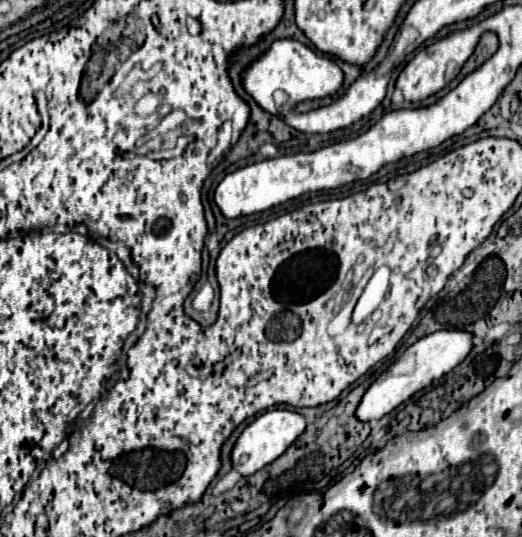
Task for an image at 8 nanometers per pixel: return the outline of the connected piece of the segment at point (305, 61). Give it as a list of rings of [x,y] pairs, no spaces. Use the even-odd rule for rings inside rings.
[[[294,39],[274,41],[272,47],[242,73],[242,85],[245,91],[250,93],[250,96],[261,108],[263,108],[263,99],[274,101],[280,111],[278,113],[280,117],[282,117],[282,113],[294,109],[294,105],[298,105],[302,101],[334,95],[342,87],[342,81],[344,81],[344,73],[336,65],[334,59],[314,53],[310,47],[306,47],[304,43],[294,41]],[[287,93],[290,95],[288,103],[286,103]]]

